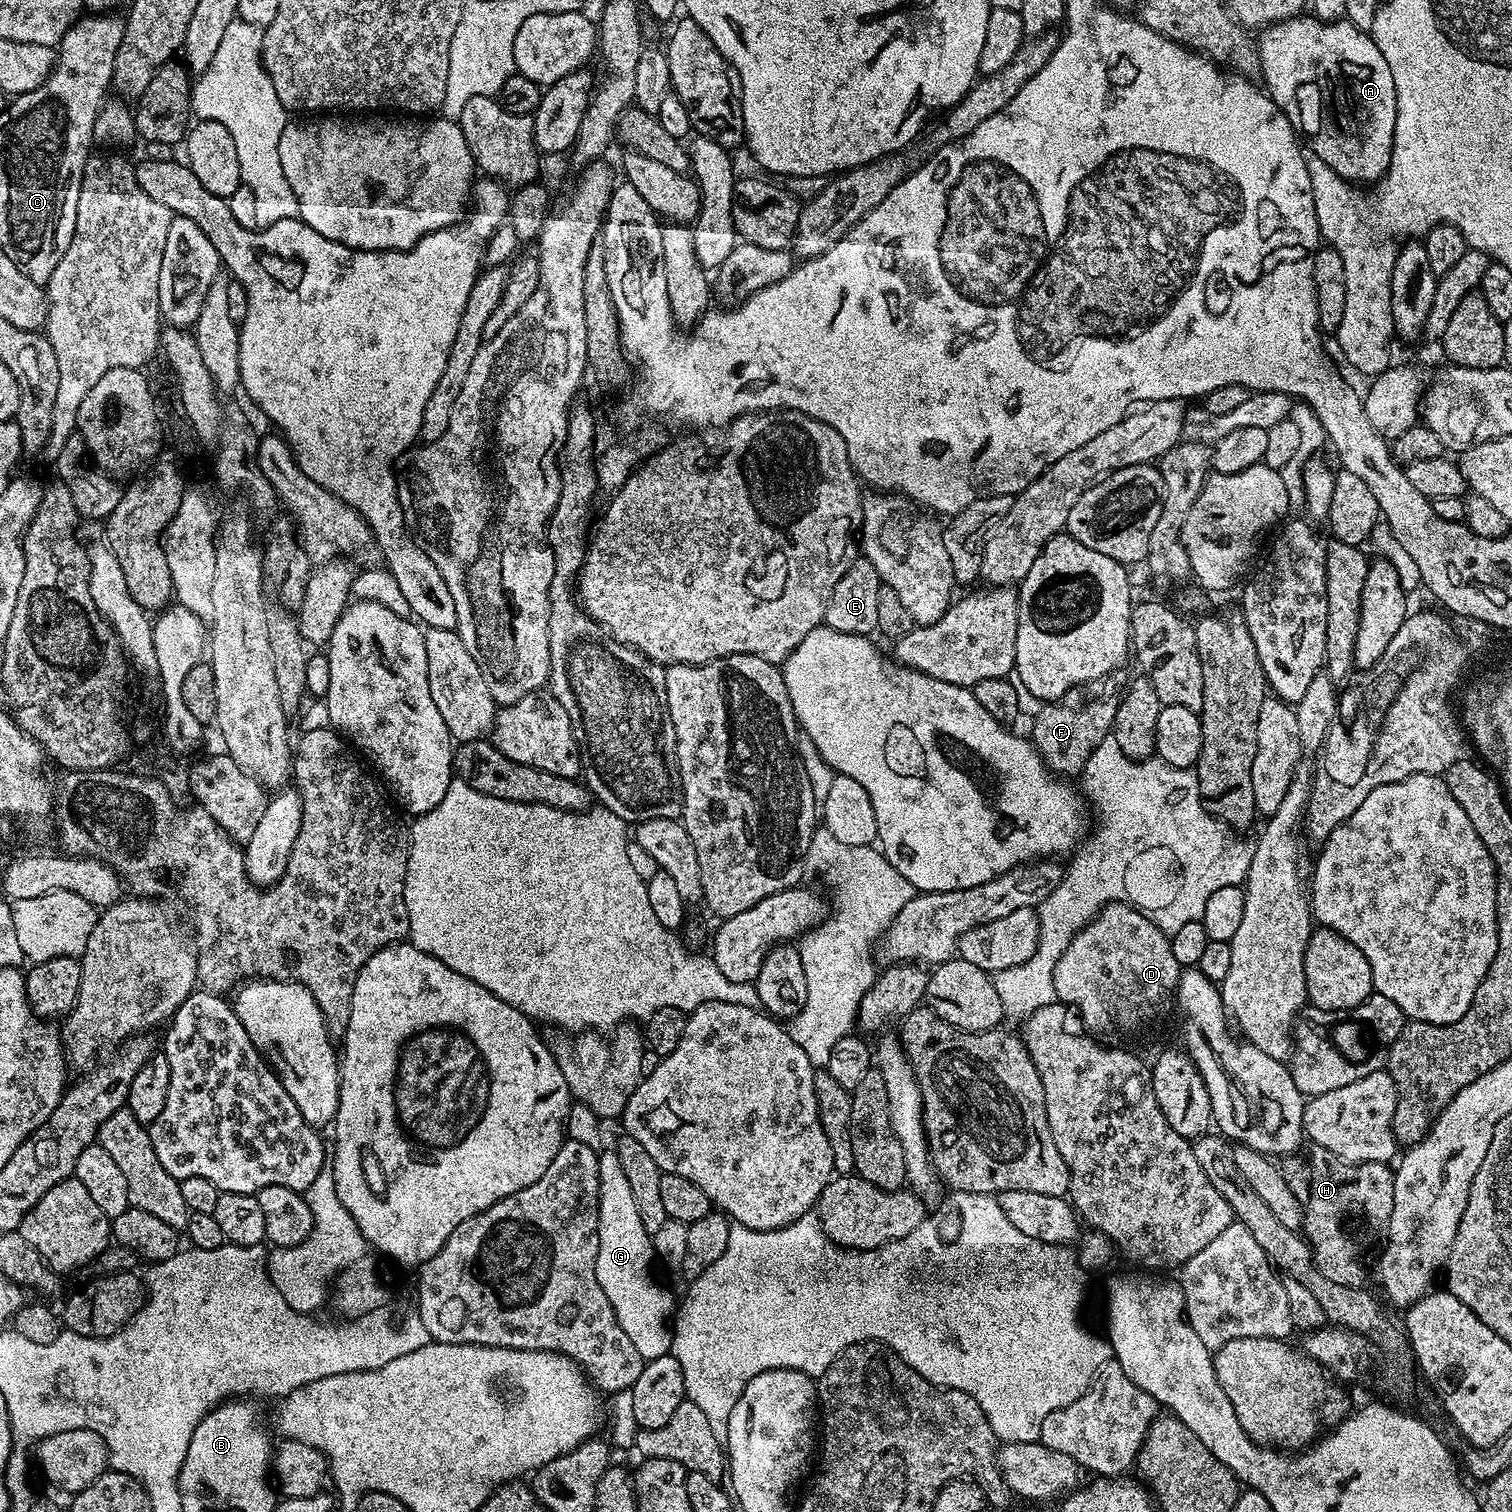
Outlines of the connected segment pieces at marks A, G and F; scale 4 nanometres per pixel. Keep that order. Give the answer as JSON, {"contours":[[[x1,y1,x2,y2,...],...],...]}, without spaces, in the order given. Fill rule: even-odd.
{"contours":[[[1301,14,1293,16,1290,20,1280,20,1277,24,1267,25,1259,33,1258,51,1260,54,1259,75,1264,76,1265,85,1263,84,1263,87,1271,96,1272,101,1278,105,1280,111,1286,114,1286,118,1291,122,1297,133,1303,137,1306,144,1306,139,1308,139,1309,145,1307,144,1307,147,1310,149,1311,155,1318,157,1322,162,1326,162,1326,166,1330,166,1330,170,1338,173,1343,180,1349,182,1360,182,1356,180,1379,181,1390,166,1392,147,1394,146,1394,126,1398,114,1398,98,1394,90,1394,74,1390,74,1390,65,1387,64,1386,57,1382,55,1382,50,1378,50,1378,46,1372,41,1371,35,1348,23,1347,19,1344,18,1325,22,1317,19,1312,14]],[[614,1150,599,1153,598,1178,600,1179,600,1209,598,1210,598,1258,596,1273,598,1286,610,1298,618,1326,626,1330,630,1342,642,1354,644,1361,662,1358,672,1350,674,1331,674,1300,656,1281,652,1273,654,1249,652,1236,642,1226,638,1215,638,1206,634,1203,634,1194,630,1191,630,1182,622,1171,622,1162]],[[1092,700,1081,708,1071,708,1064,703,1068,702,1048,702,1043,705,1041,712,1031,721,1030,739,1049,772,1064,778,1079,777,1086,762,1090,762,1090,754,1094,754,1094,750,1110,735,1116,717,1116,704,1108,700]]]}

